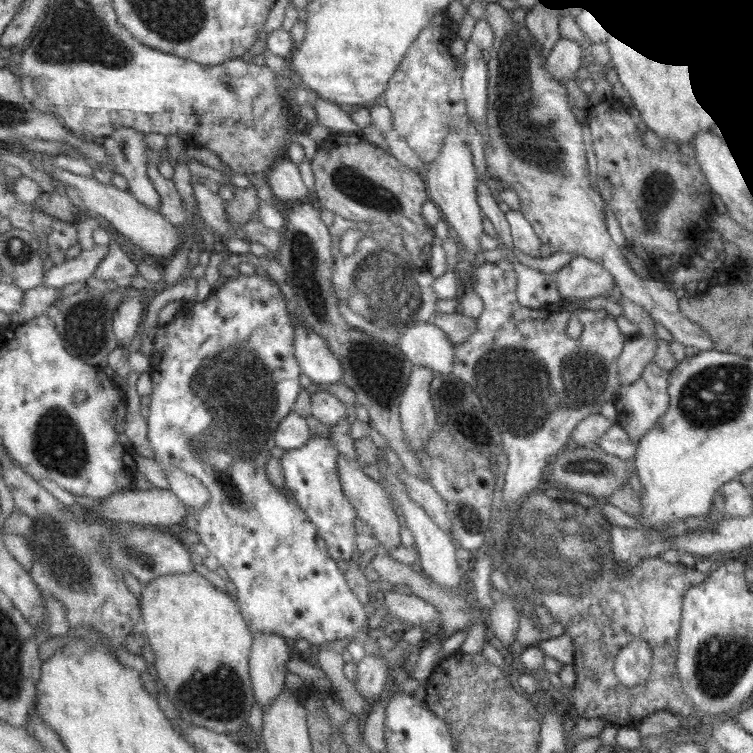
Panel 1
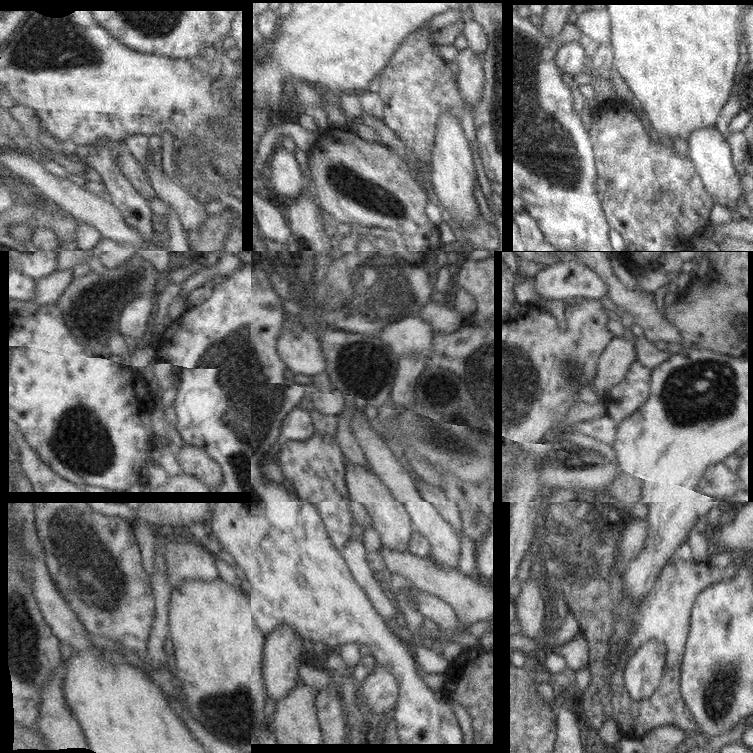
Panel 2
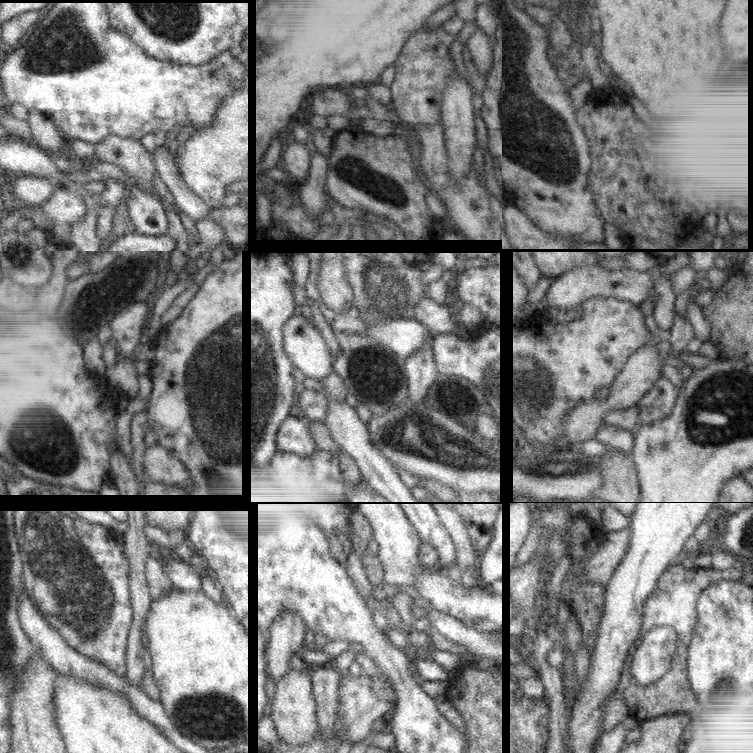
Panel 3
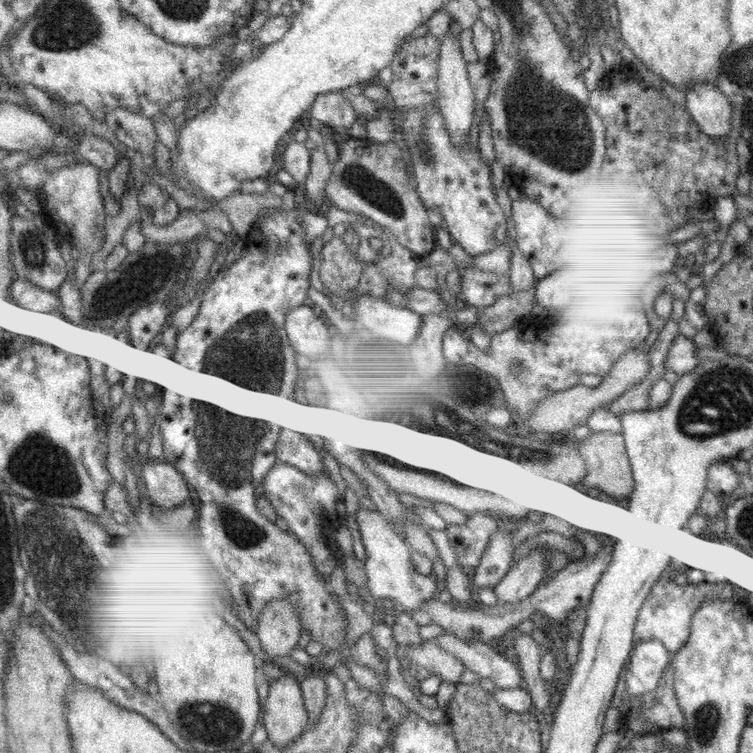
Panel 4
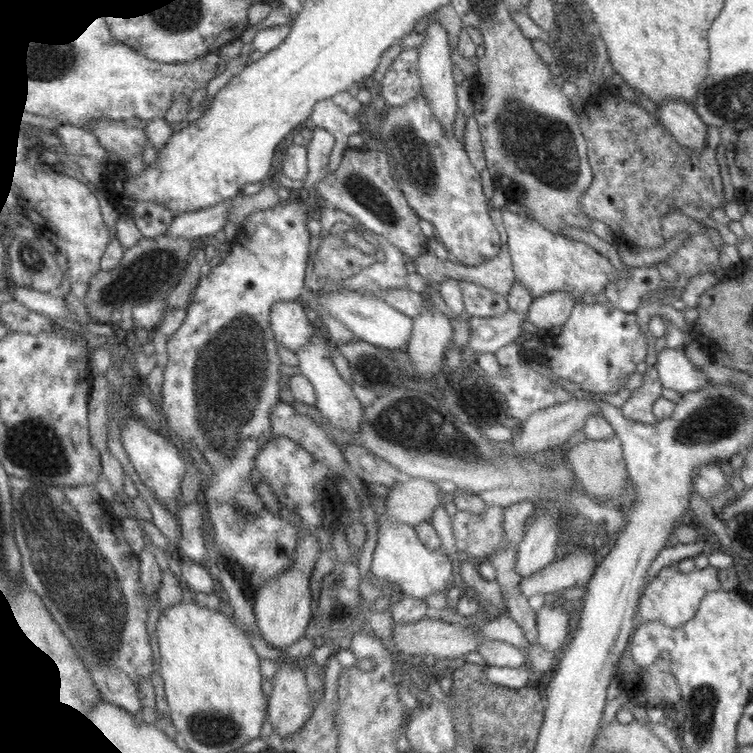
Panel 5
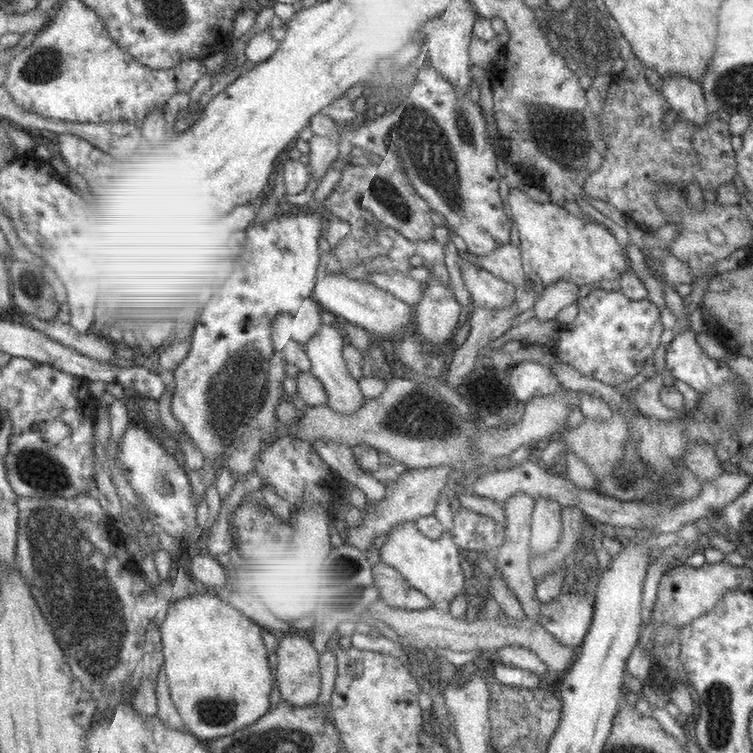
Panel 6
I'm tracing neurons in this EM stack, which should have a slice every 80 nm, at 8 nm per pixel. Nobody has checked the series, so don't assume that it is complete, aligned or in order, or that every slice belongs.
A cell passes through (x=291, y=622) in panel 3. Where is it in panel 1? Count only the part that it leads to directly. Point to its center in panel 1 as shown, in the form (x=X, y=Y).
(x=270, y=656)

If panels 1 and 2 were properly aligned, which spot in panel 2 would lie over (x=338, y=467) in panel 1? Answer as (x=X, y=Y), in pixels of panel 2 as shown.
(x=339, y=457)

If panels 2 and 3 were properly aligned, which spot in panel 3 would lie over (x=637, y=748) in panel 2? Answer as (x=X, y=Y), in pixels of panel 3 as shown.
(x=639, y=735)

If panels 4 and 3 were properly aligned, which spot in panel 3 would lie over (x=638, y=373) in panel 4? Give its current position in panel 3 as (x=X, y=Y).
(x=644, y=383)

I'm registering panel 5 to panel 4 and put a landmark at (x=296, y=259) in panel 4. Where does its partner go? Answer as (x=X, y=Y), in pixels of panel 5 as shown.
(x=285, y=257)

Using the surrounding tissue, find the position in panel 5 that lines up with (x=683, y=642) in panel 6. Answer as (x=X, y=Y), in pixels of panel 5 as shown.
(x=671, y=648)

